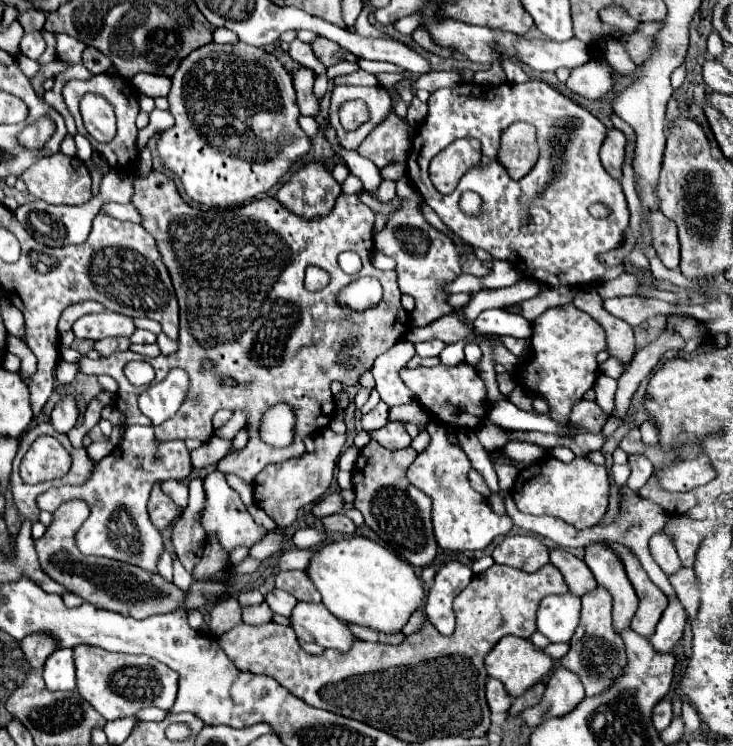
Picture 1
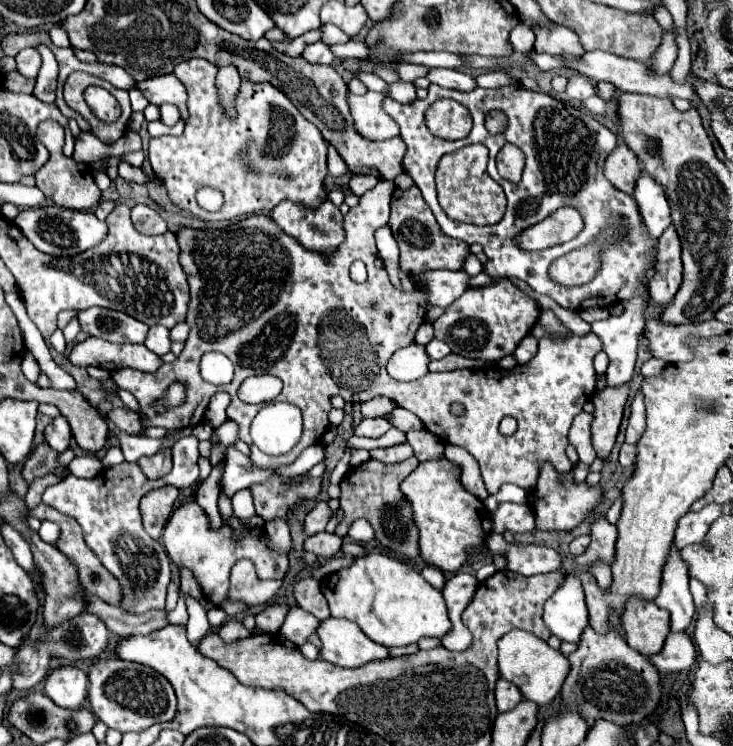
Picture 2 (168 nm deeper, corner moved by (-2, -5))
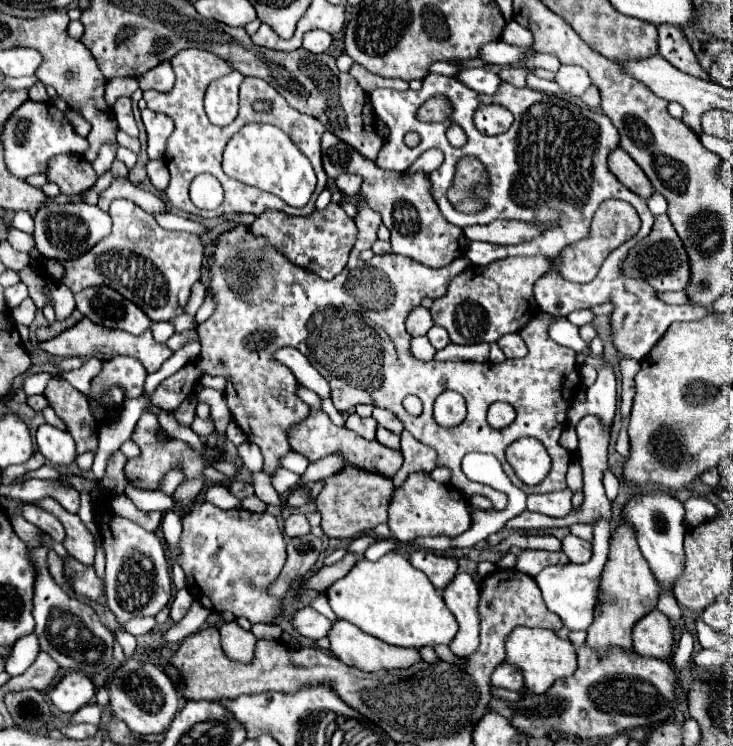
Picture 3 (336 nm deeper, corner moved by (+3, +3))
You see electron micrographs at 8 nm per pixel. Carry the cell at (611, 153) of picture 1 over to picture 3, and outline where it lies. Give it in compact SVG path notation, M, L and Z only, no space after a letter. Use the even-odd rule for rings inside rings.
M616 148L610 154L608 168L628 190L636 192L638 196L648 198L648 192L652 192L652 184L646 178L646 174L642 172L642 168L636 166L636 162L622 148Z

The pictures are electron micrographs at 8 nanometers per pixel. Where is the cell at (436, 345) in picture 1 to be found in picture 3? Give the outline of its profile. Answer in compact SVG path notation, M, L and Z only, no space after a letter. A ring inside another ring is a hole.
M434 326L434 328L430 328L430 332L428 332L426 336L428 336L430 344L432 344L436 350L442 350L444 346L448 346L448 344L450 344L450 338L448 338L448 334L446 334L446 332L444 332L444 328L440 328L440 326Z

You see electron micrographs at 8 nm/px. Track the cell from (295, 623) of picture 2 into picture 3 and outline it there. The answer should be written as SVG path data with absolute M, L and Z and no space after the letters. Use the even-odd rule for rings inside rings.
M306 606L306 608L294 612L292 626L296 628L298 634L312 638L312 640L318 640L318 638L324 638L328 634L330 620L326 616L322 616L320 612L316 612L314 608Z

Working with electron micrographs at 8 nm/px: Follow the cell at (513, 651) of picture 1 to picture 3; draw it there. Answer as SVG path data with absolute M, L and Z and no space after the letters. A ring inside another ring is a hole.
M516 626L506 638L506 664L522 670L524 686L534 694L544 694L554 680L570 676L576 670L576 650L568 640L558 638L552 630Z

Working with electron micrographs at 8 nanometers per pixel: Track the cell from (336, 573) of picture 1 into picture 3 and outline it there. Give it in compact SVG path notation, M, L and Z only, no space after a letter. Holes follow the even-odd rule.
M388 552L376 562L360 558L342 580L336 580L326 590L326 596L338 618L350 620L362 632L386 644L404 648L450 644L458 632L456 618L444 608L444 600L440 600L428 576L398 552Z

